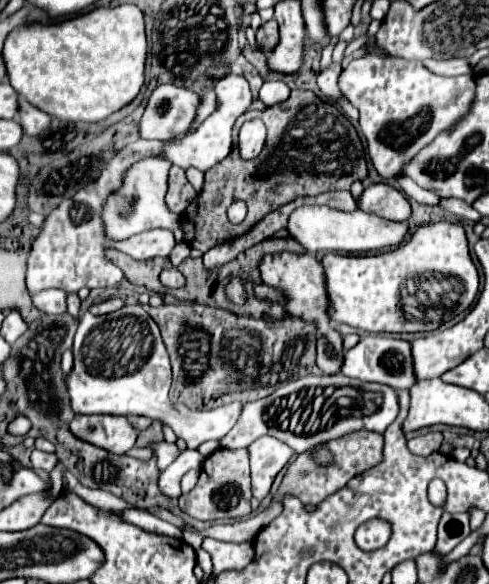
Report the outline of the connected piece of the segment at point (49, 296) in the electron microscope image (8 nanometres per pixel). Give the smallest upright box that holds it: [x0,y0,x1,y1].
[30,288,66,314]

